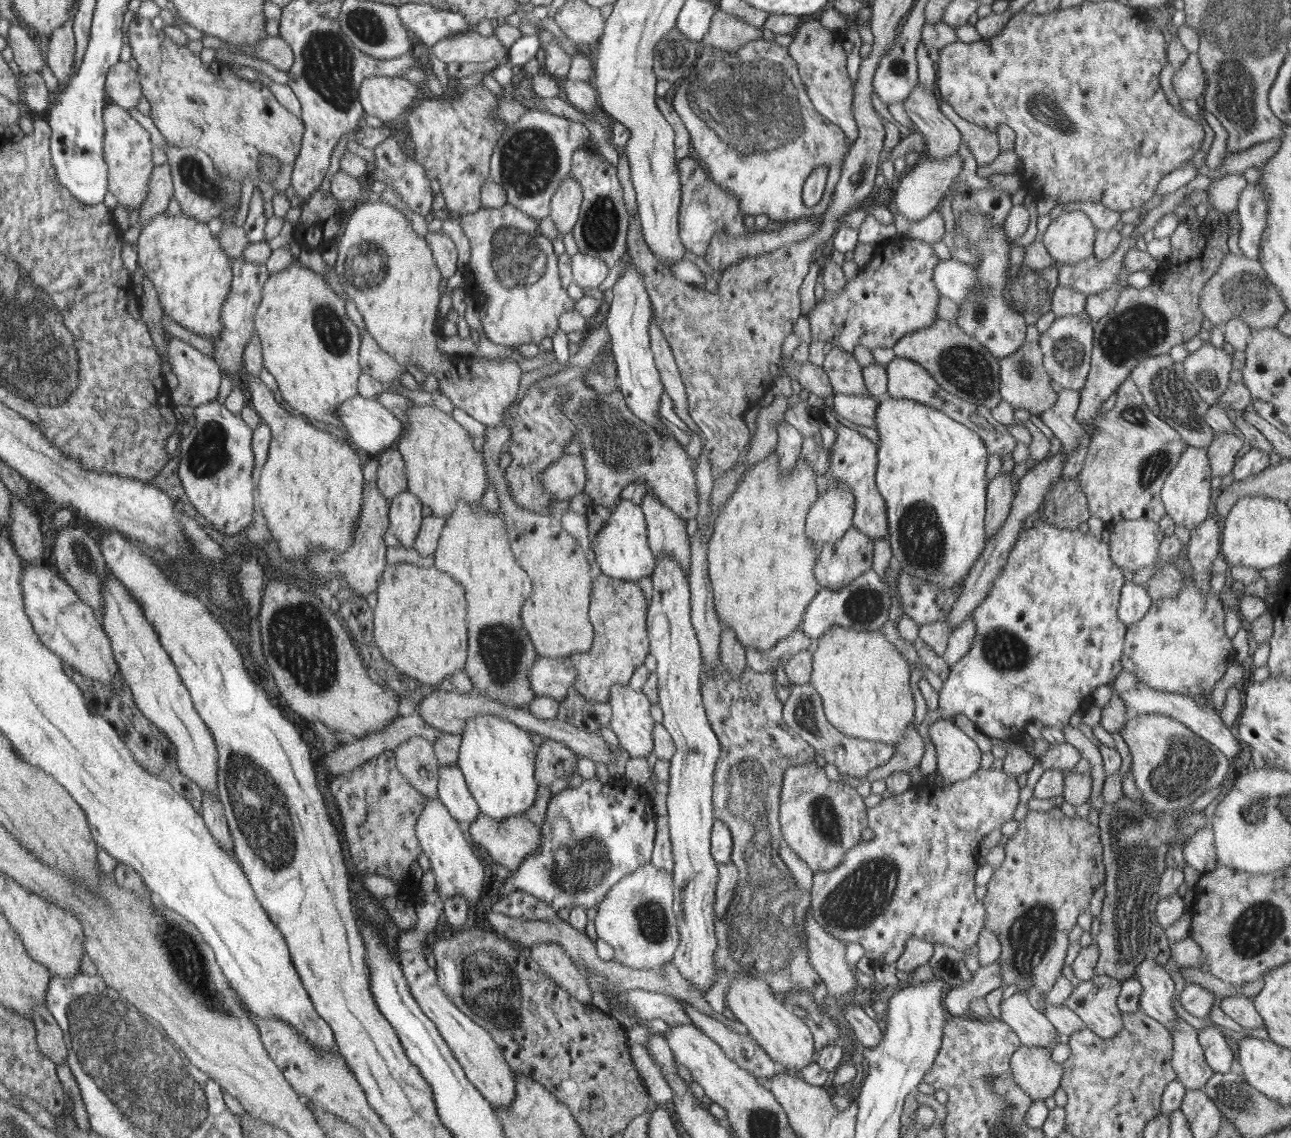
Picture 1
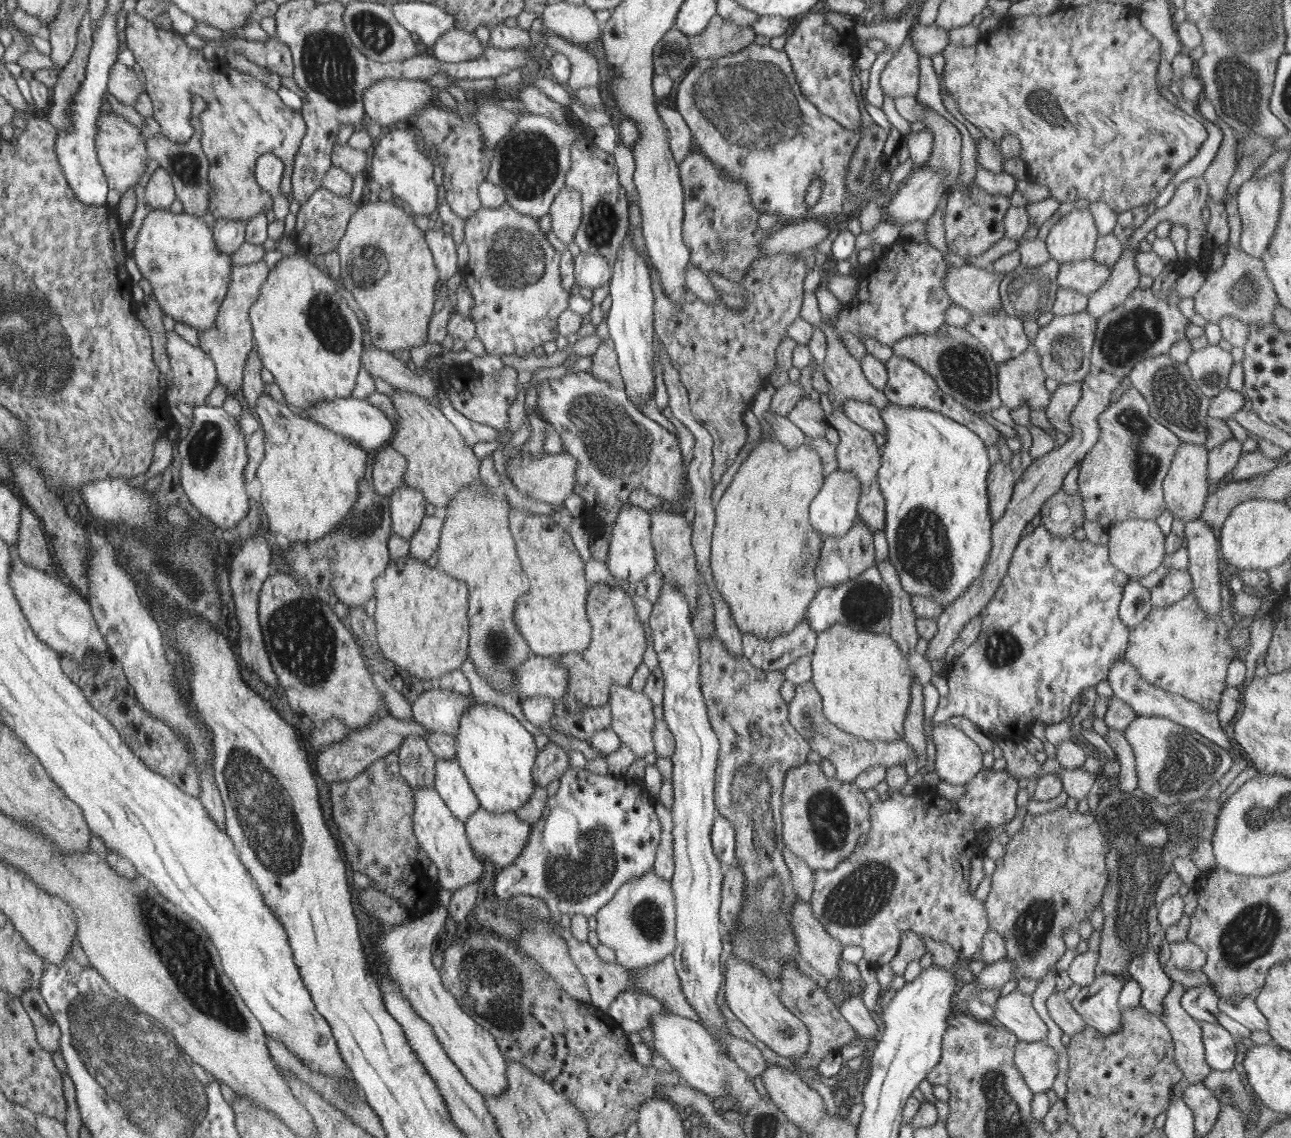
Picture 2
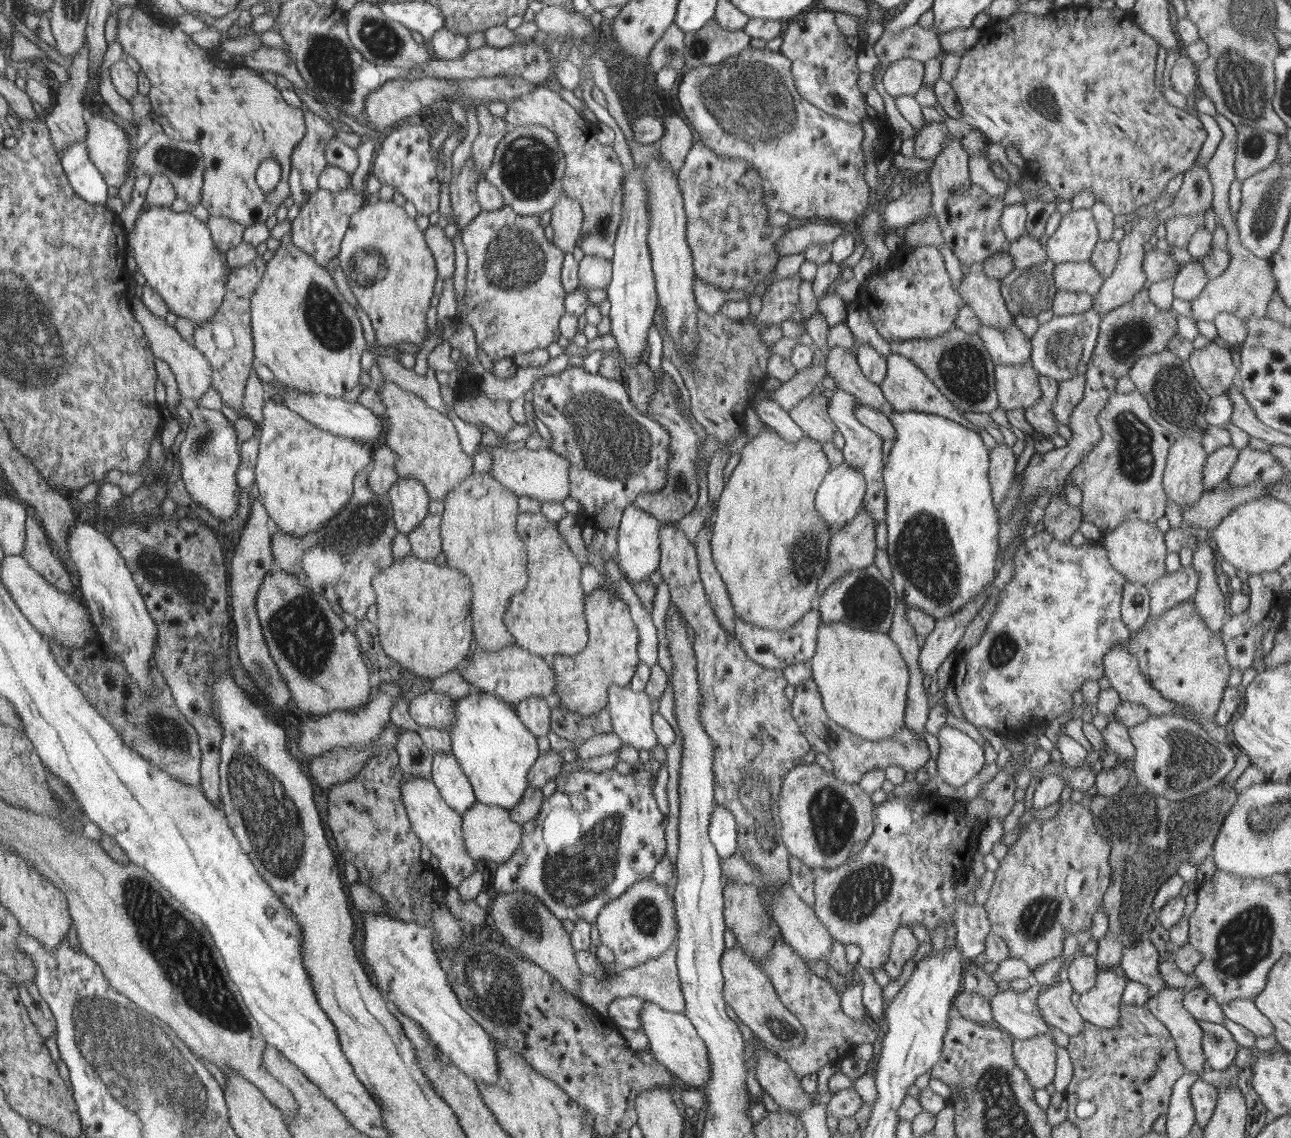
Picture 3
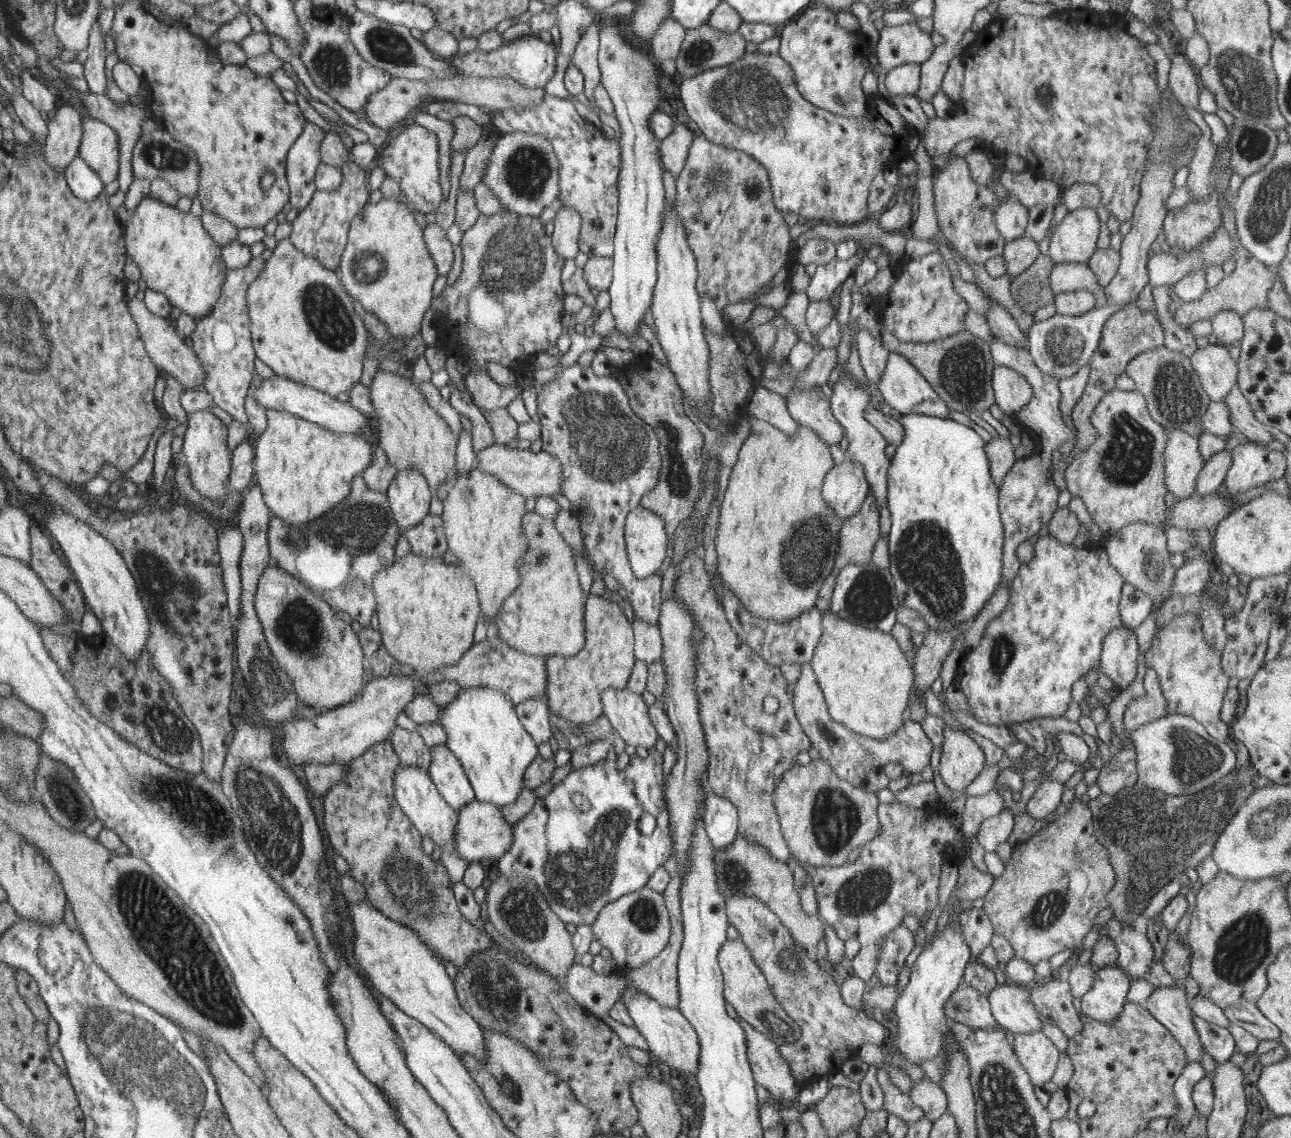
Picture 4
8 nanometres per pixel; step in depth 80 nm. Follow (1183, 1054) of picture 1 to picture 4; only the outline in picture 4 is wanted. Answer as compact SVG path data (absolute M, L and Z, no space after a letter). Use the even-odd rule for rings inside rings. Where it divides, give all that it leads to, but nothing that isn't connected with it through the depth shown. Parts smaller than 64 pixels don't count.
M1182 986L1156 987L1143 1002L1143 1007L1157 1022L1160 1022L1181 1045L1186 1060L1198 1062L1201 1046L1197 1031L1192 1023L1192 1012L1189 1002L1185 999Z

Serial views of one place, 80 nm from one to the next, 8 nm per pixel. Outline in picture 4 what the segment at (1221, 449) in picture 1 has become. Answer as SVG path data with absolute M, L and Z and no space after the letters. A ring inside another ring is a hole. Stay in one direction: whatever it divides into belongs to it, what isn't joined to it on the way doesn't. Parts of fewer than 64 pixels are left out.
M1223 449L1204 461L1195 477L1194 494L1205 497L1220 491L1231 459L1230 451Z

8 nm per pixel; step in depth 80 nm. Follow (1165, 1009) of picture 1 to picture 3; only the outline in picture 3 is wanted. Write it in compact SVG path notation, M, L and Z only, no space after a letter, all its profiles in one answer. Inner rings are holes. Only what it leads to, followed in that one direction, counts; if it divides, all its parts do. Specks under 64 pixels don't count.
M1139 938L1121 949L1118 971L1127 981L1145 986L1148 998L1165 988L1157 972L1157 951L1149 938Z

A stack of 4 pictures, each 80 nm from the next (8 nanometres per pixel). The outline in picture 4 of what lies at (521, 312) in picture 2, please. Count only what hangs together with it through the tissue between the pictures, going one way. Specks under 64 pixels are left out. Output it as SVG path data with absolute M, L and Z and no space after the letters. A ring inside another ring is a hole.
M504 210L495 215L480 214L472 228L462 233L463 261L459 276L453 284L439 290L432 305L438 325L435 345L445 357L456 353L451 349L457 349L459 356L467 358L464 351L468 350L470 367L477 365L486 371L485 365L494 362L517 372L524 369L529 356L556 346L556 338L563 332L561 317L565 314L564 290L560 284L565 260L545 235L545 224L538 216L515 215ZM483 279L489 282L489 296L505 311L505 326L497 334L493 333L492 340L486 339L467 318L467 297Z

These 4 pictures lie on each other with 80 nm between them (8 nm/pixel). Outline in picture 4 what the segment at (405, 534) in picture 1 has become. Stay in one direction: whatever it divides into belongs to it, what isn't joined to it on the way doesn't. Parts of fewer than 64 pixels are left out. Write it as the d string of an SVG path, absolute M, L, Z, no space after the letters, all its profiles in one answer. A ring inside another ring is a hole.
M415 469L397 472L389 483L386 495L395 521L402 530L420 523L431 500L425 477Z

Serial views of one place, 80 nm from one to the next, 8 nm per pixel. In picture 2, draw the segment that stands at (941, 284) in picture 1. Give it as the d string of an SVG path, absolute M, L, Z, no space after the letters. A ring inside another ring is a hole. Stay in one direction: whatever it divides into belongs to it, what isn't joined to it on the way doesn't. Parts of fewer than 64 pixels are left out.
M964 265L945 268L943 290L956 306L979 314L992 314L1001 309L998 288L1001 274L987 269Z

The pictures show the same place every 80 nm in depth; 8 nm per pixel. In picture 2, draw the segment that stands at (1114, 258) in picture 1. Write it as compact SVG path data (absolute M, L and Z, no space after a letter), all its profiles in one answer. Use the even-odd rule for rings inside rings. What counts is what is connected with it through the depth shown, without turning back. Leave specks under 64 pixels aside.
M1202 175L1198 177L1189 177L1181 181L1177 188L1174 190L1172 198L1165 204L1165 206L1156 208L1154 212L1147 217L1139 228L1134 229L1133 233L1126 238L1122 238L1122 250L1125 248L1136 248L1138 243L1145 238L1146 234L1154 230L1155 226L1161 221L1168 221L1173 224L1185 225L1187 231L1186 238L1186 258L1198 259L1203 251L1203 246L1206 245L1205 224L1201 219L1201 209L1205 205L1205 198L1208 196L1208 186ZM1091 258L1080 262L1071 261L1059 264L1056 284L1058 288L1071 289L1089 296L1105 283L1109 274L1109 267L1098 264Z

